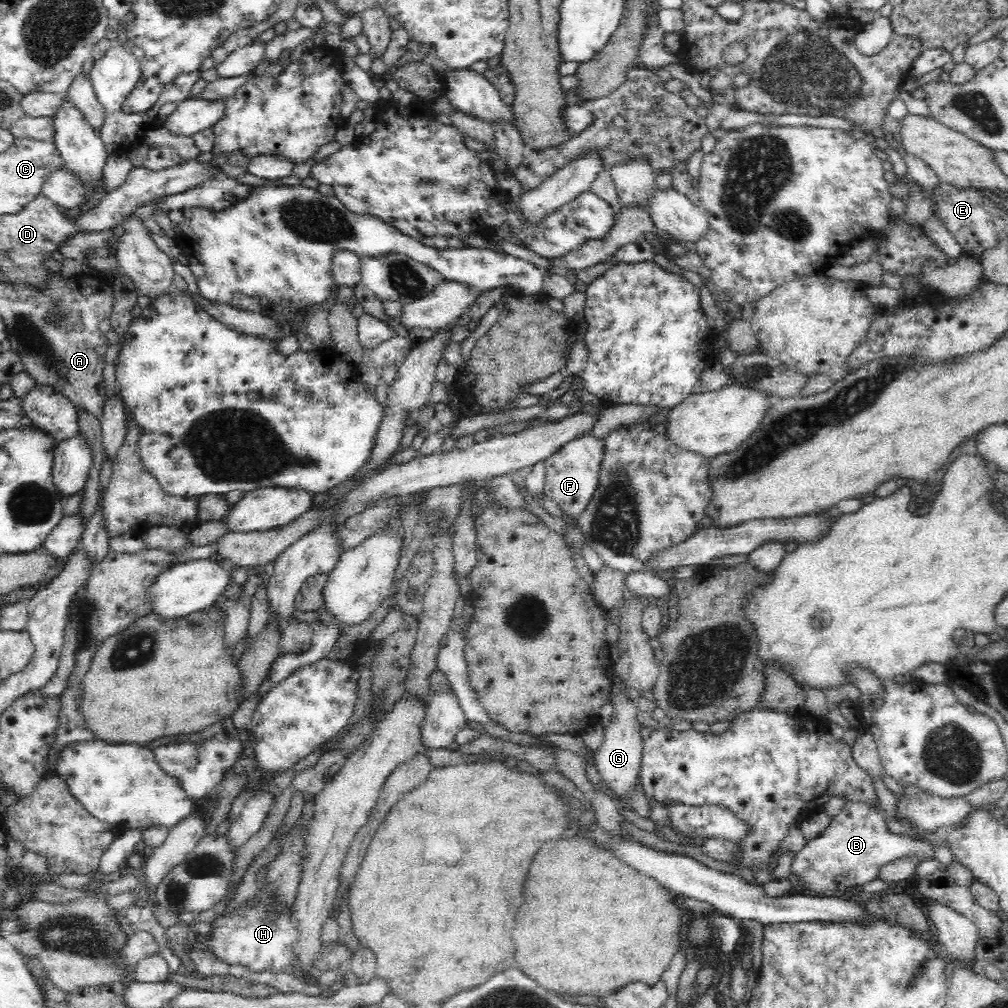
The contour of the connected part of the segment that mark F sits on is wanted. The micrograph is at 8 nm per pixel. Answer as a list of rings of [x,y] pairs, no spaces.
[[[592,431],[574,440],[566,441],[552,456],[544,459],[544,494],[560,507],[567,519],[578,519],[592,500],[592,493],[598,484],[599,468],[603,459],[603,439],[594,436]]]

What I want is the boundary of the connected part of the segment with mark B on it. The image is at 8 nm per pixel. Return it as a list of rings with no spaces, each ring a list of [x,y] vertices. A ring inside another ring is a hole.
[[[880,799],[870,802],[846,800],[840,812],[830,818],[828,828],[795,854],[791,870],[792,874],[798,876],[798,890],[802,893],[842,897],[846,890],[876,880],[883,866],[901,856],[918,853],[924,860],[935,858],[933,846],[925,840],[890,832],[886,817]]]

